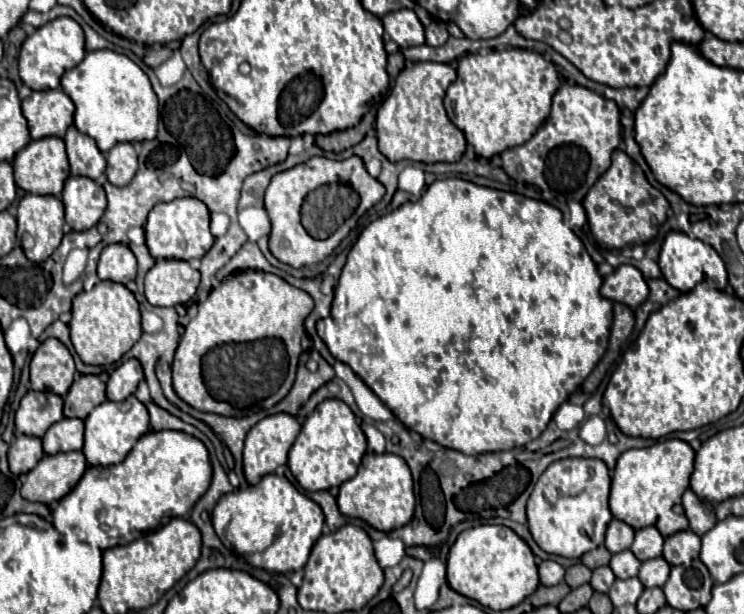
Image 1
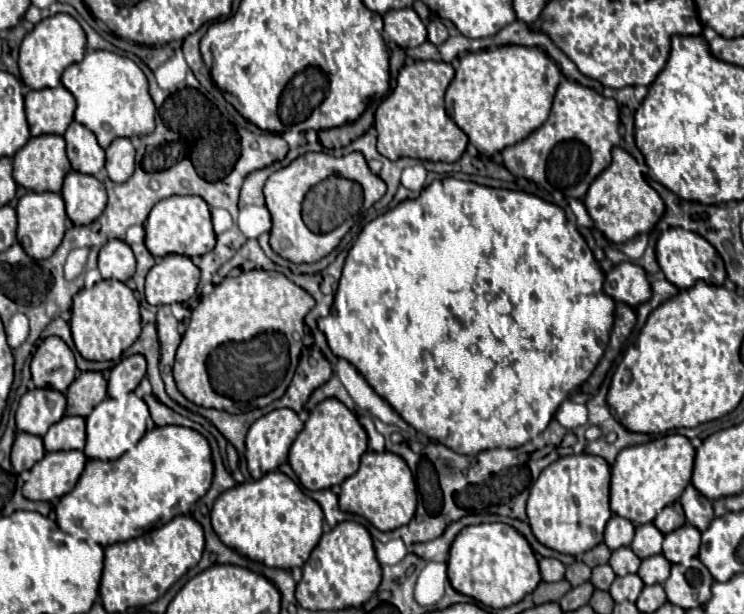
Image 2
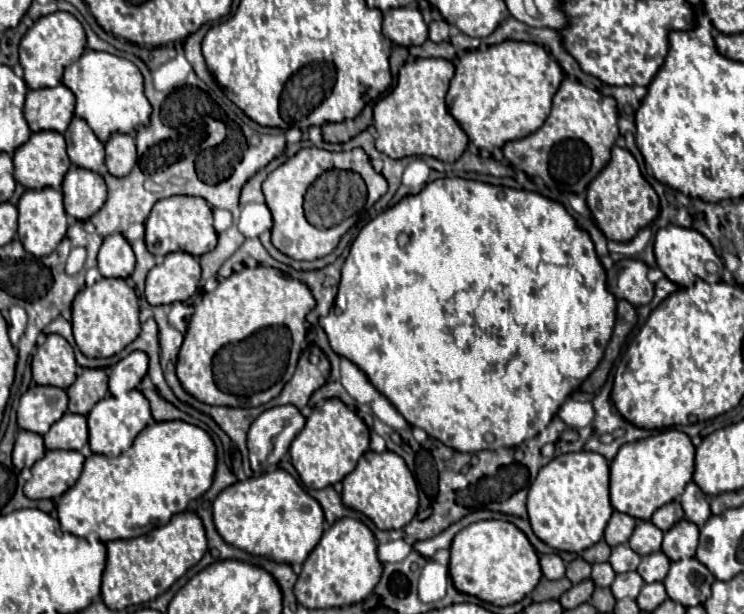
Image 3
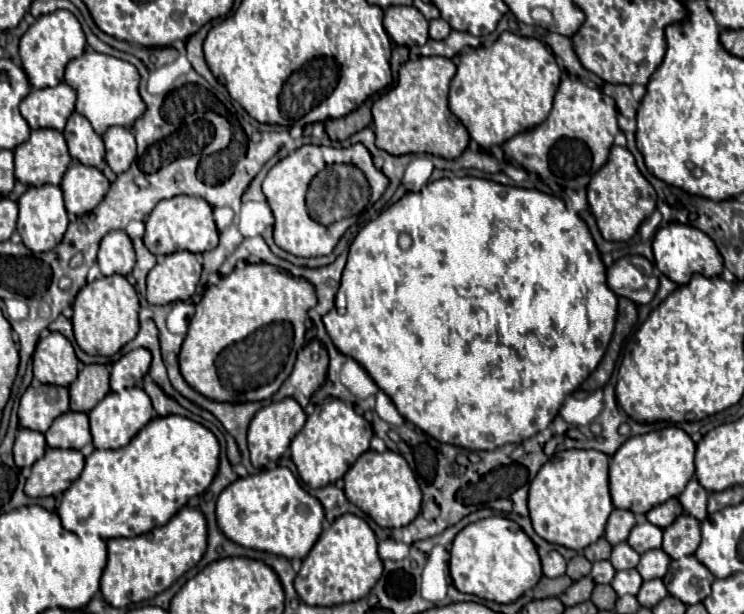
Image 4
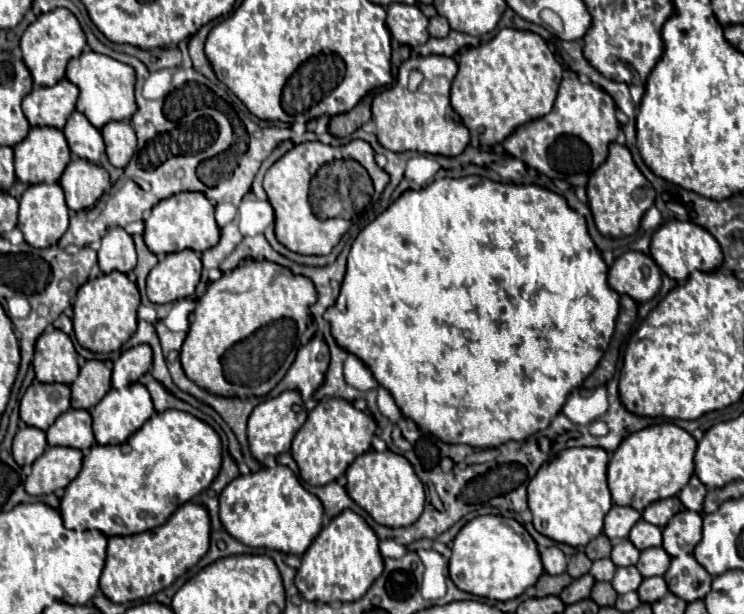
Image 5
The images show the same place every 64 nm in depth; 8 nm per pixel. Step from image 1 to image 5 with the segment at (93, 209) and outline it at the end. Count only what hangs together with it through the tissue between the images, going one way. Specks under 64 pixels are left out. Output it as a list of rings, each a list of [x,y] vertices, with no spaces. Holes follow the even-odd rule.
[[[74,158],[64,170],[60,186],[64,190],[68,208],[78,212],[84,208],[92,208],[92,204],[96,204],[96,200],[110,186],[110,180],[108,172],[102,166]]]

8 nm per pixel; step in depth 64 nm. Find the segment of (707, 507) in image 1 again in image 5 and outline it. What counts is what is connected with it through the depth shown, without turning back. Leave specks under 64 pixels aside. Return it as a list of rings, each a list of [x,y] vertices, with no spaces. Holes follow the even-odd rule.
[[[692,476],[690,482],[680,492],[680,502],[684,504],[686,510],[692,510],[692,512],[702,514],[704,496],[706,496],[706,486],[698,480],[698,476]]]

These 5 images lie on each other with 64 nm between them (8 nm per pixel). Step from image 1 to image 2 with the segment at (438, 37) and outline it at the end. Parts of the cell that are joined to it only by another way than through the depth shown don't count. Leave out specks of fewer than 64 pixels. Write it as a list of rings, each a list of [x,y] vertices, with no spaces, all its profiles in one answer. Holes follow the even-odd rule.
[[[434,18],[434,20],[428,24],[428,42],[432,42],[432,44],[438,46],[438,44],[442,44],[446,38],[448,38],[446,26],[442,24],[440,18]]]

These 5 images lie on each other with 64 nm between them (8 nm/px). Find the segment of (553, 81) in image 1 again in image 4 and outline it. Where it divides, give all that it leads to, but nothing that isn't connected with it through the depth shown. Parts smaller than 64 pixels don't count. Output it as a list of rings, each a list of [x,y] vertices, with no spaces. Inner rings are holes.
[[[504,32],[490,48],[460,54],[458,72],[450,82],[448,104],[452,114],[466,126],[472,140],[482,148],[500,146],[508,138],[546,120],[560,78],[562,70],[546,44],[536,38]]]

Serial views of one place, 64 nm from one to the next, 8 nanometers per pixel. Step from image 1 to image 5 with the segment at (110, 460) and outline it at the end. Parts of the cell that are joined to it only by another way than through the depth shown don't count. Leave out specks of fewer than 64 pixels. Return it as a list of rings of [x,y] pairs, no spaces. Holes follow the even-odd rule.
[[[132,384],[124,390],[114,390],[112,388],[90,412],[96,444],[100,444],[100,446],[124,444],[152,414],[154,414],[152,398],[150,398],[148,390],[142,384]]]

